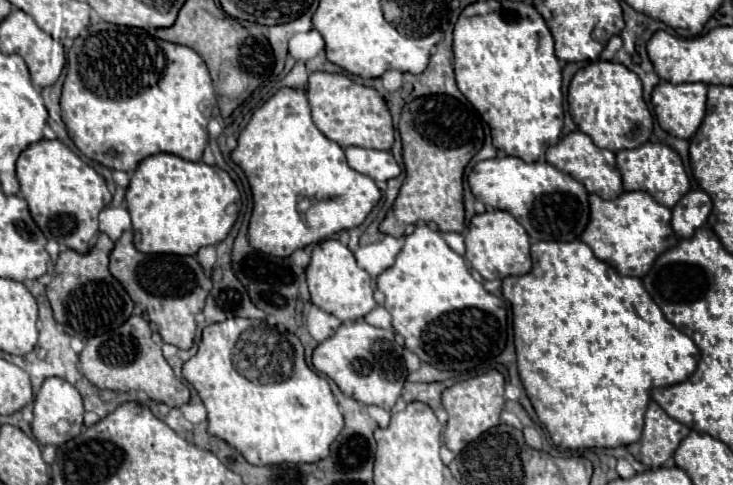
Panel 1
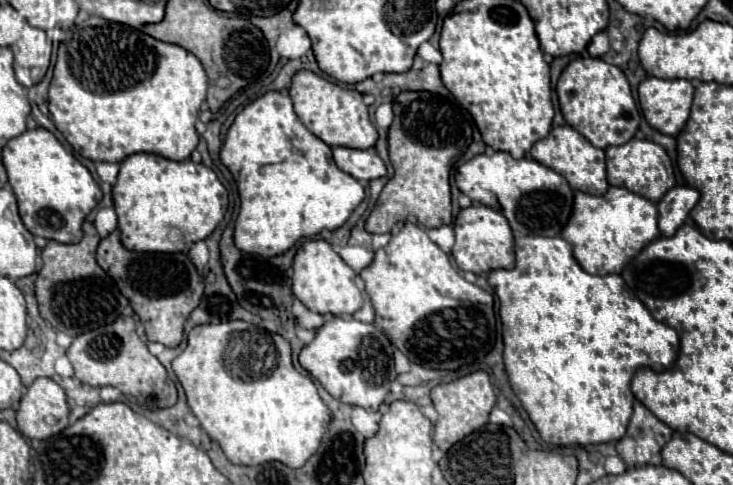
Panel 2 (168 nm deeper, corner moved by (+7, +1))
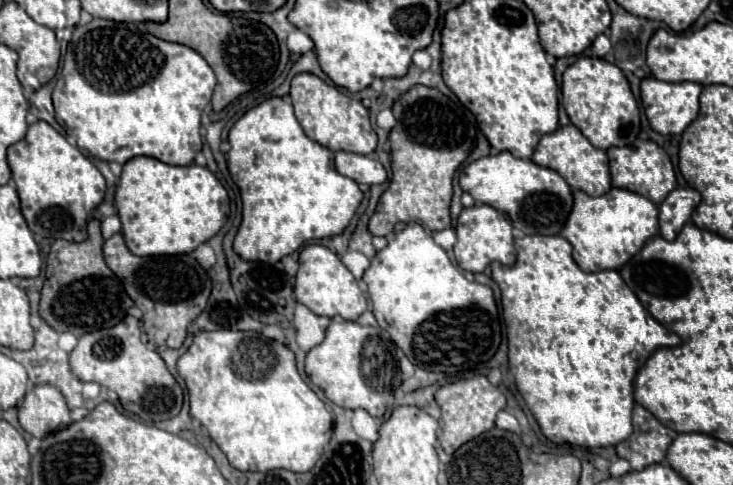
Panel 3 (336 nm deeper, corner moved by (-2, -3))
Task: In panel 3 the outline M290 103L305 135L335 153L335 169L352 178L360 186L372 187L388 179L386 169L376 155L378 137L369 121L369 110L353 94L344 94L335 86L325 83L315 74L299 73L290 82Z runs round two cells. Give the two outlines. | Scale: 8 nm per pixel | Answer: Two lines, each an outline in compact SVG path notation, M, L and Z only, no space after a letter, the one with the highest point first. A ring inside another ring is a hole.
M299 73L293 77L290 85L287 98L292 103L297 121L308 138L319 142L333 153L344 151L361 155L376 154L378 137L369 121L369 110L360 99L353 94L340 92L315 74Z
M337 151L335 152L335 169L339 174L352 178L363 187L383 184L388 180L386 169L376 154L361 155Z

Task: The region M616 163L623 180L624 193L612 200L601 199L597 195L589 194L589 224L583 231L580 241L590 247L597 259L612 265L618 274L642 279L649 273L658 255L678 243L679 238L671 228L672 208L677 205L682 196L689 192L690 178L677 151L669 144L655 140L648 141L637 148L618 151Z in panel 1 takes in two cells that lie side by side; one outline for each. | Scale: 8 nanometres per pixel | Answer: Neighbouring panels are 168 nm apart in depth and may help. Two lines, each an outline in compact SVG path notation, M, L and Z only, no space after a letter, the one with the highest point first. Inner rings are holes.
M651 140L633 149L623 149L616 154L617 168L621 173L624 191L645 191L668 209L690 190L690 178L681 162L681 157L669 144Z
M624 191L617 199L605 200L589 194L589 224L583 231L583 241L597 259L612 265L618 274L642 279L649 273L654 260L678 243L671 228L672 209L657 203L645 191Z

